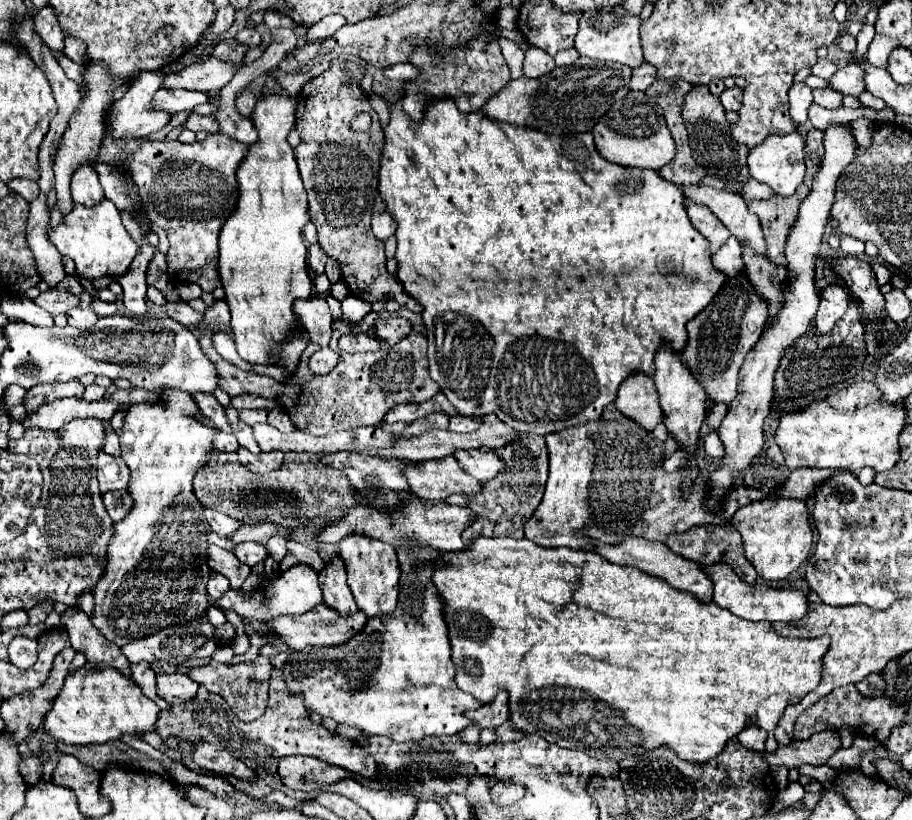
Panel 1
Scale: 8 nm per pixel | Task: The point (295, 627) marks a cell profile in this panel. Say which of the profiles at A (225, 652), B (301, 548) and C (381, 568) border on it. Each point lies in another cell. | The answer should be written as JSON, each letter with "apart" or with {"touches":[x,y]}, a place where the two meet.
{"A":"apart","B":"apart","C":{"touches":[363,613]}}

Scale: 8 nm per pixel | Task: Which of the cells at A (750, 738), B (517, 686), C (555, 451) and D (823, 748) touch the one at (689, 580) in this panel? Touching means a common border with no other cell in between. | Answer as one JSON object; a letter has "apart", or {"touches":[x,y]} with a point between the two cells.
{"A":"apart","B":{"touches":[654,578]},"C":{"touches":[626,537]},"D":"apart"}

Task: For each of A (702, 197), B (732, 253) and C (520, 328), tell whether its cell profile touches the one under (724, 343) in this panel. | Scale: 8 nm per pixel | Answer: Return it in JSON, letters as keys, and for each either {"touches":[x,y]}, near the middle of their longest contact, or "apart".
{"A":"apart","B":{"touches":[735,276]},"C":{"touches":[699,313]}}

